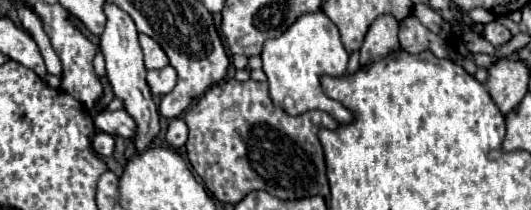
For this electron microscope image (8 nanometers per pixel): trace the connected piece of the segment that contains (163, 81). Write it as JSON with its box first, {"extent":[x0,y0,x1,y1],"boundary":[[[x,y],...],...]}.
{"extent":[148,65,176,95],"boundary":[[[166,65],[164,69],[148,71],[148,85],[152,95],[166,95],[176,85],[176,71],[172,65]]]}

